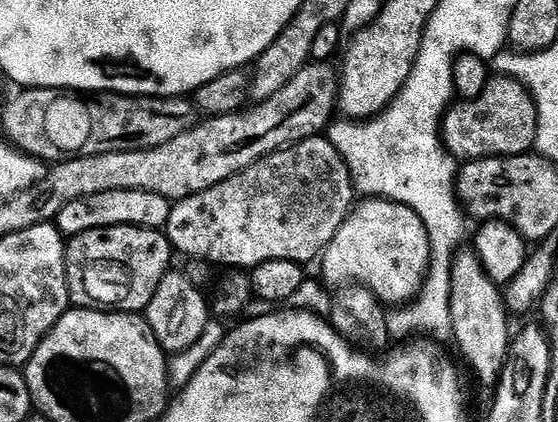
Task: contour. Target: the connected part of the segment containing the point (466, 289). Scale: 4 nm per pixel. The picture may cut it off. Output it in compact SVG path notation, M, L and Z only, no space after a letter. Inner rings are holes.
M475 247L464 248L450 264L452 274L452 293L450 312L453 315L452 336L460 347L460 352L472 363L472 368L489 386L497 383L510 356L510 335L508 319L510 313L505 297L499 287L493 286L492 279L486 274L482 262L476 257Z

